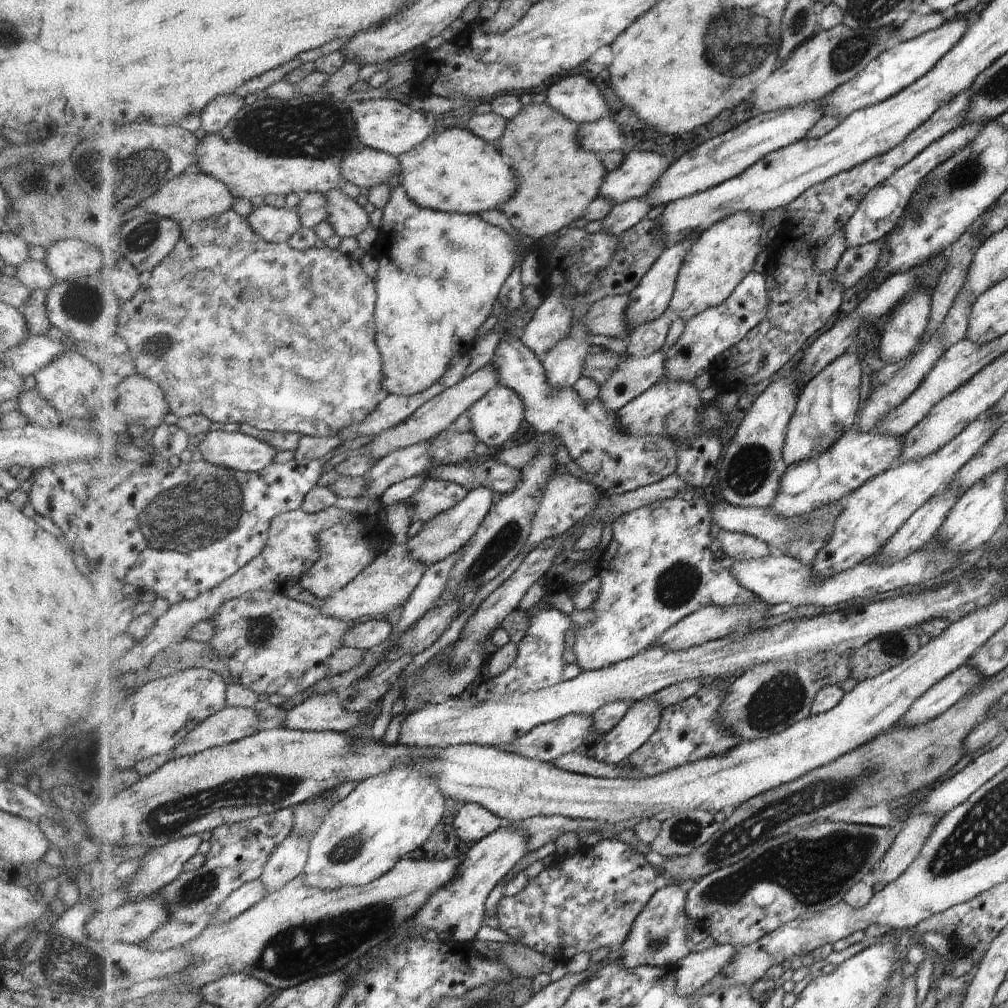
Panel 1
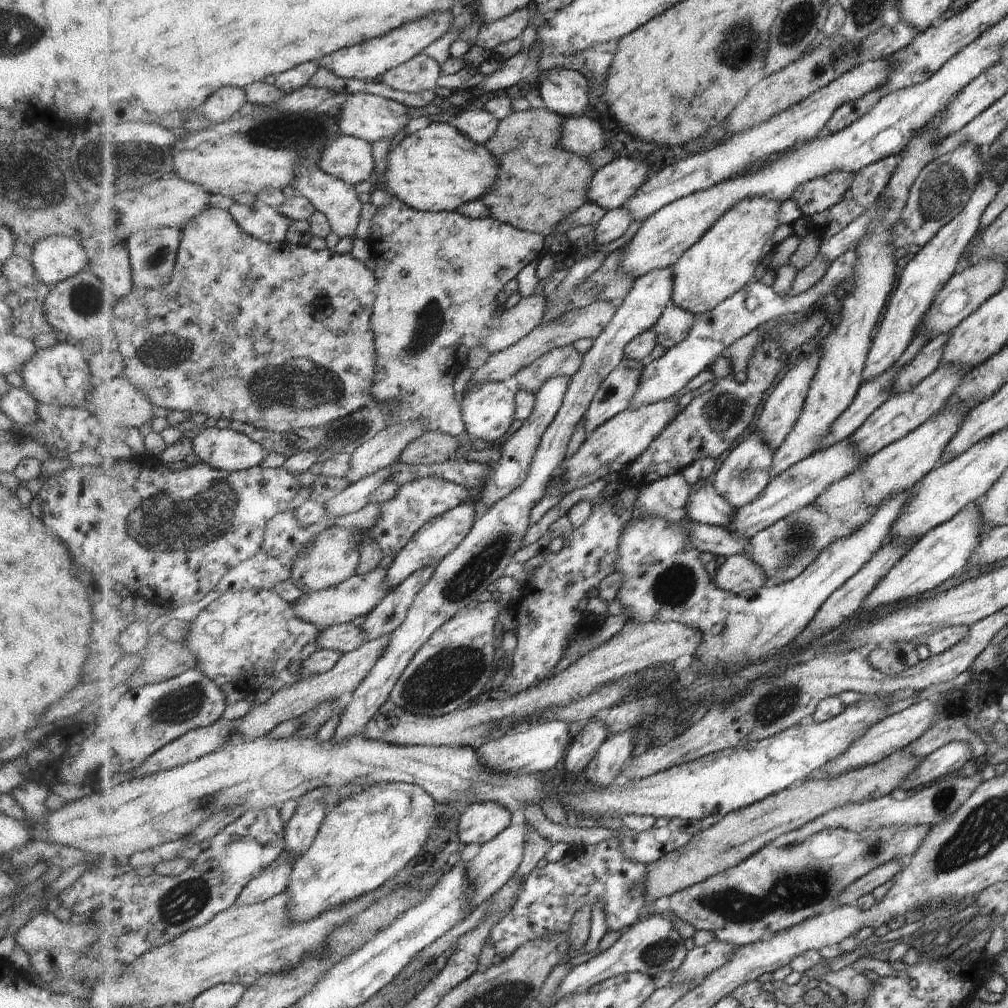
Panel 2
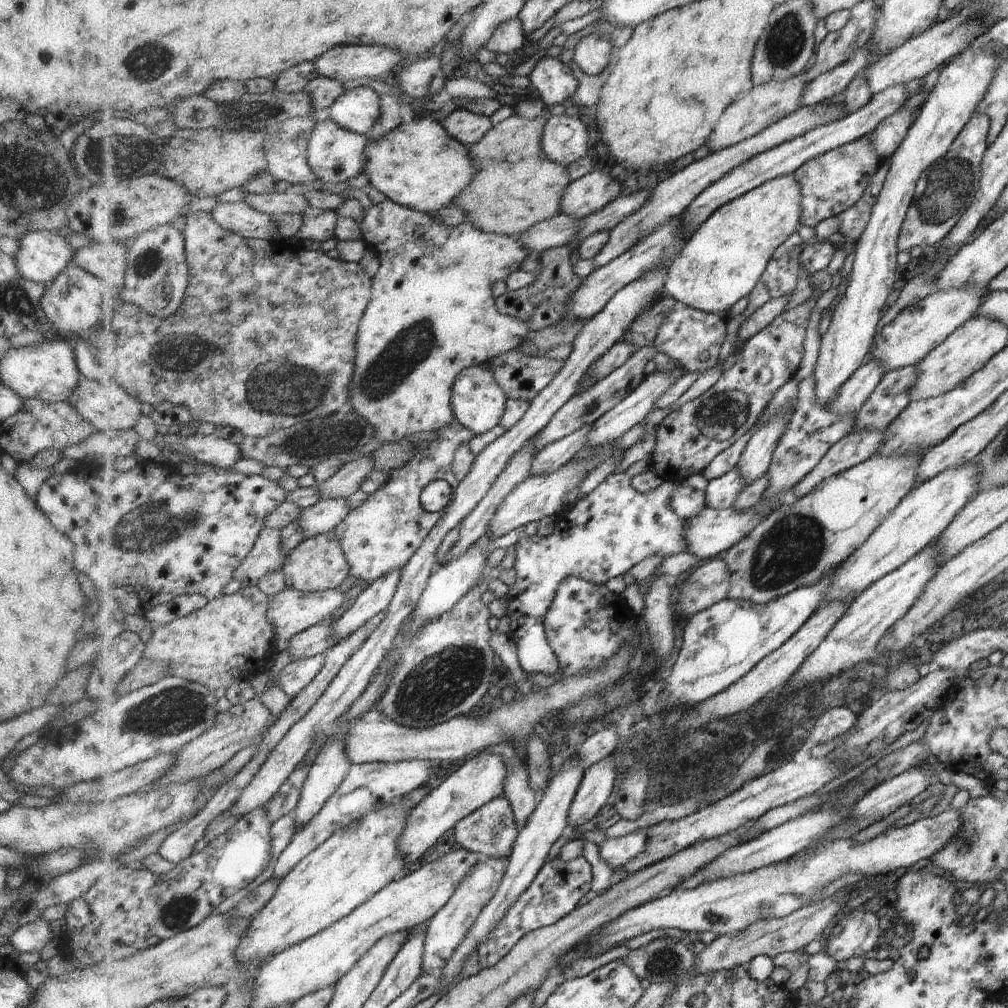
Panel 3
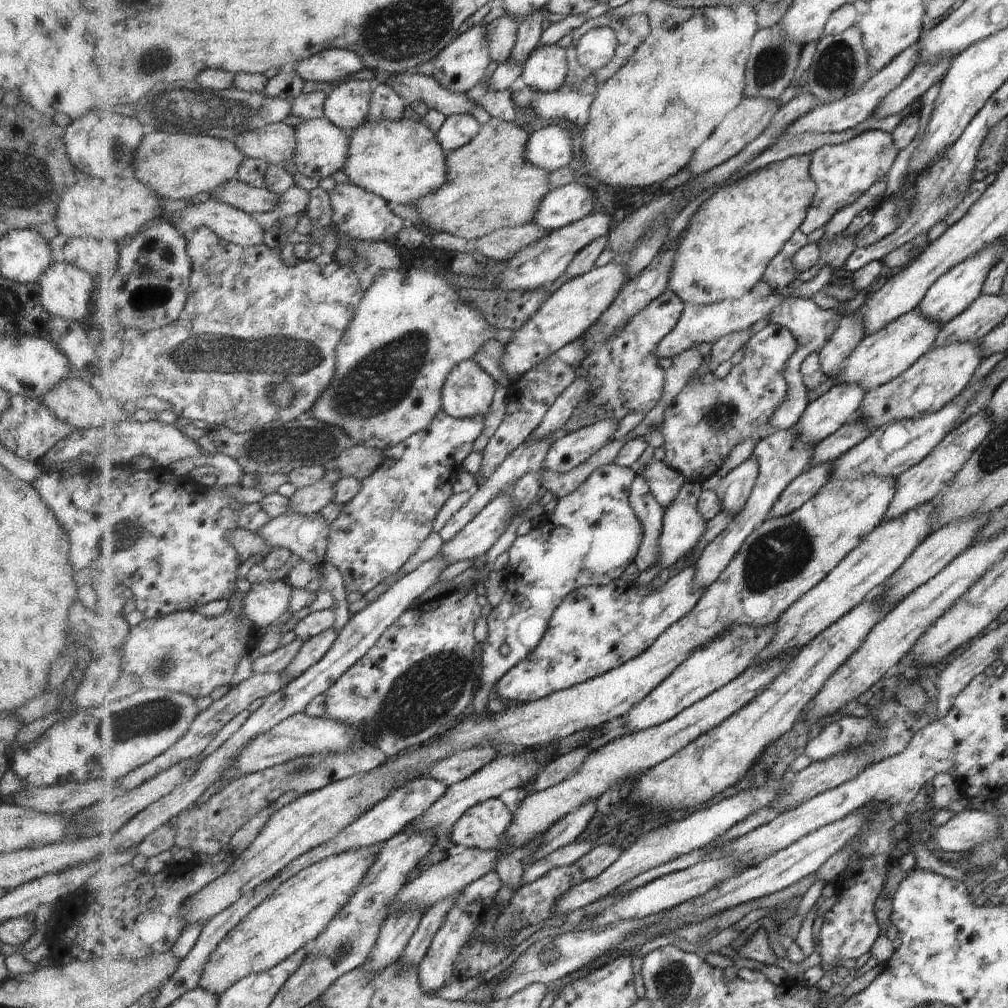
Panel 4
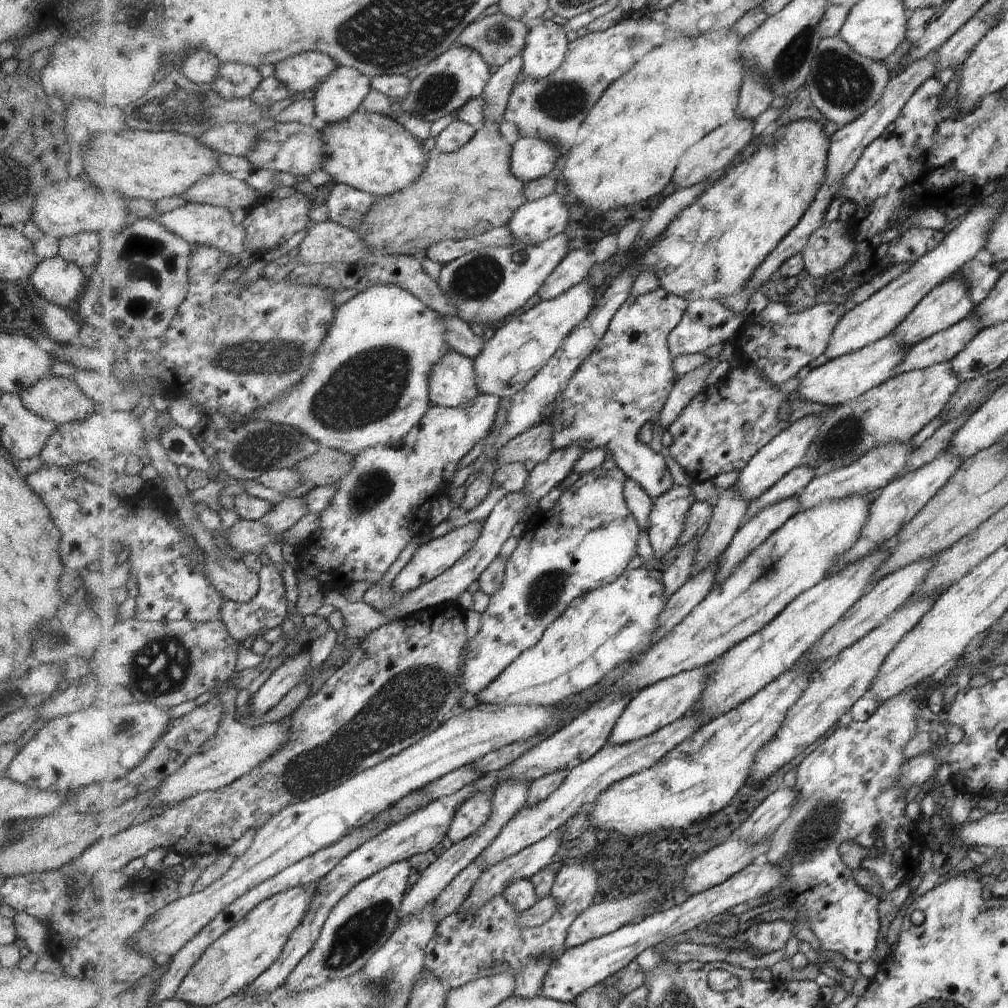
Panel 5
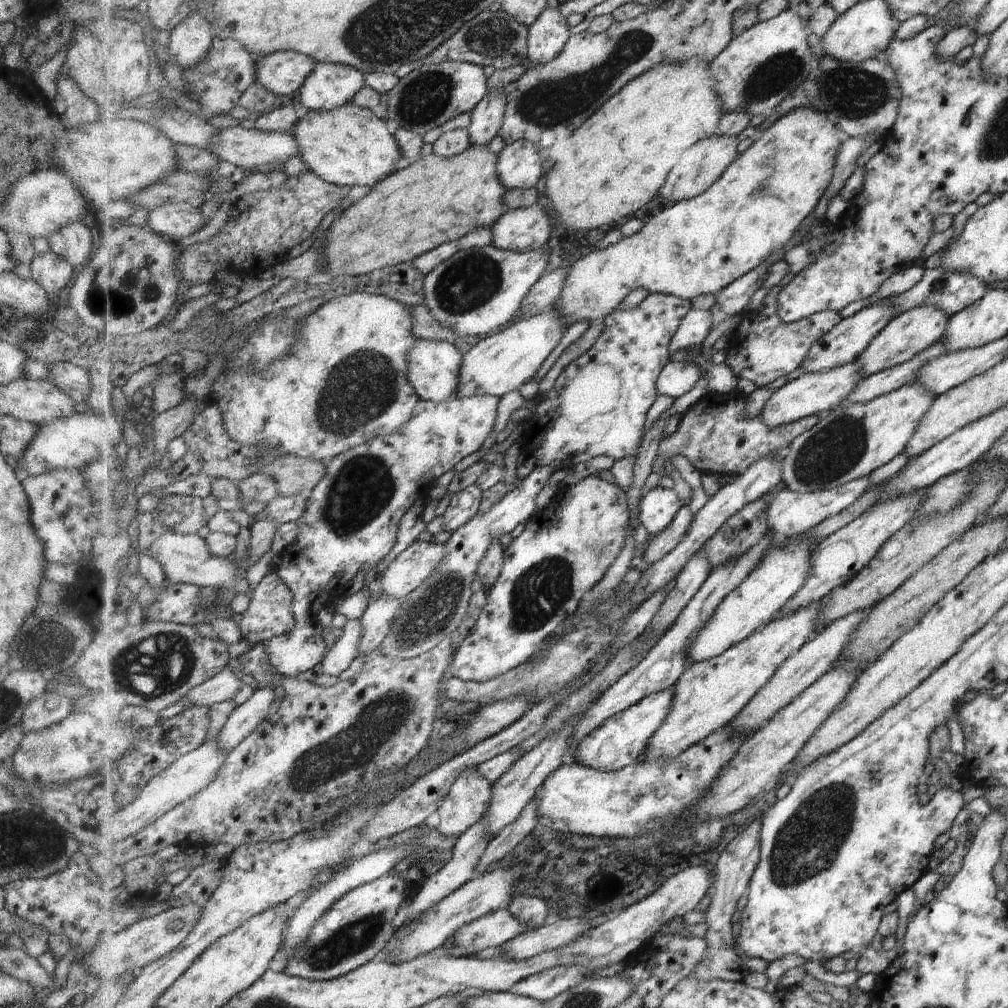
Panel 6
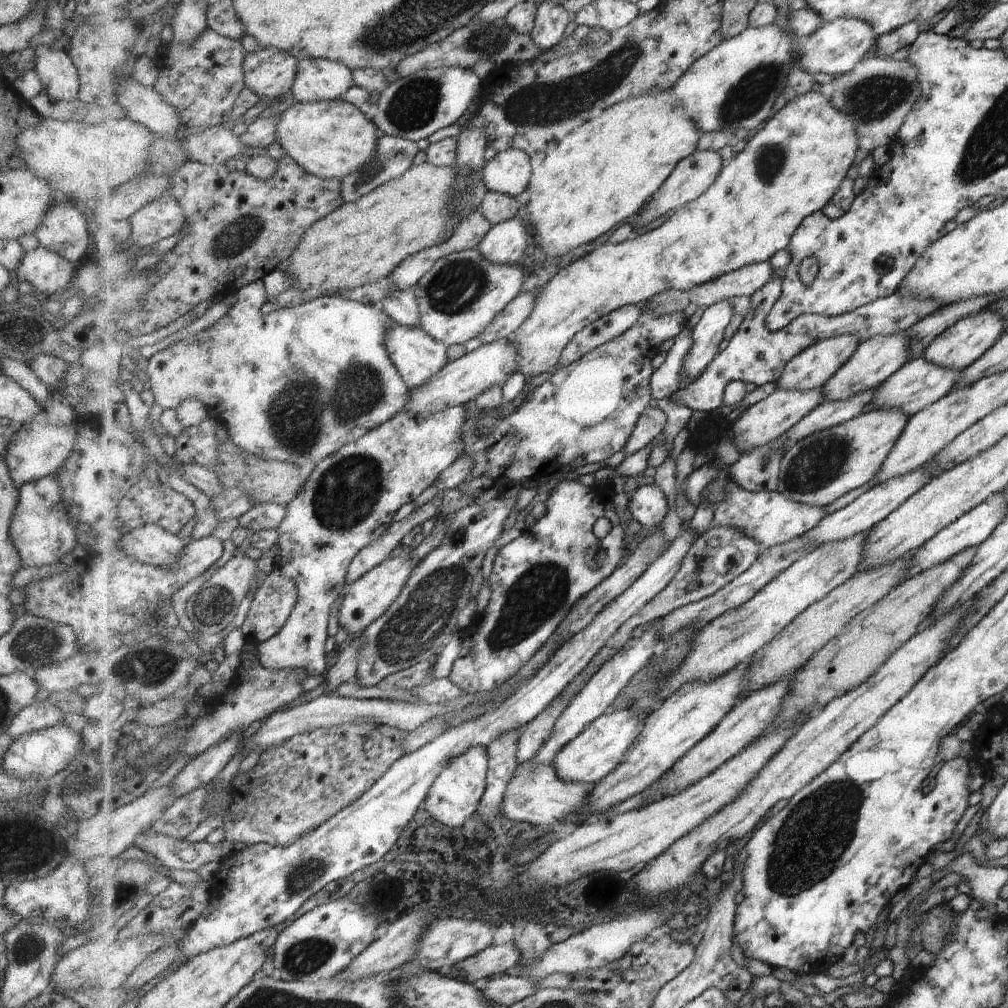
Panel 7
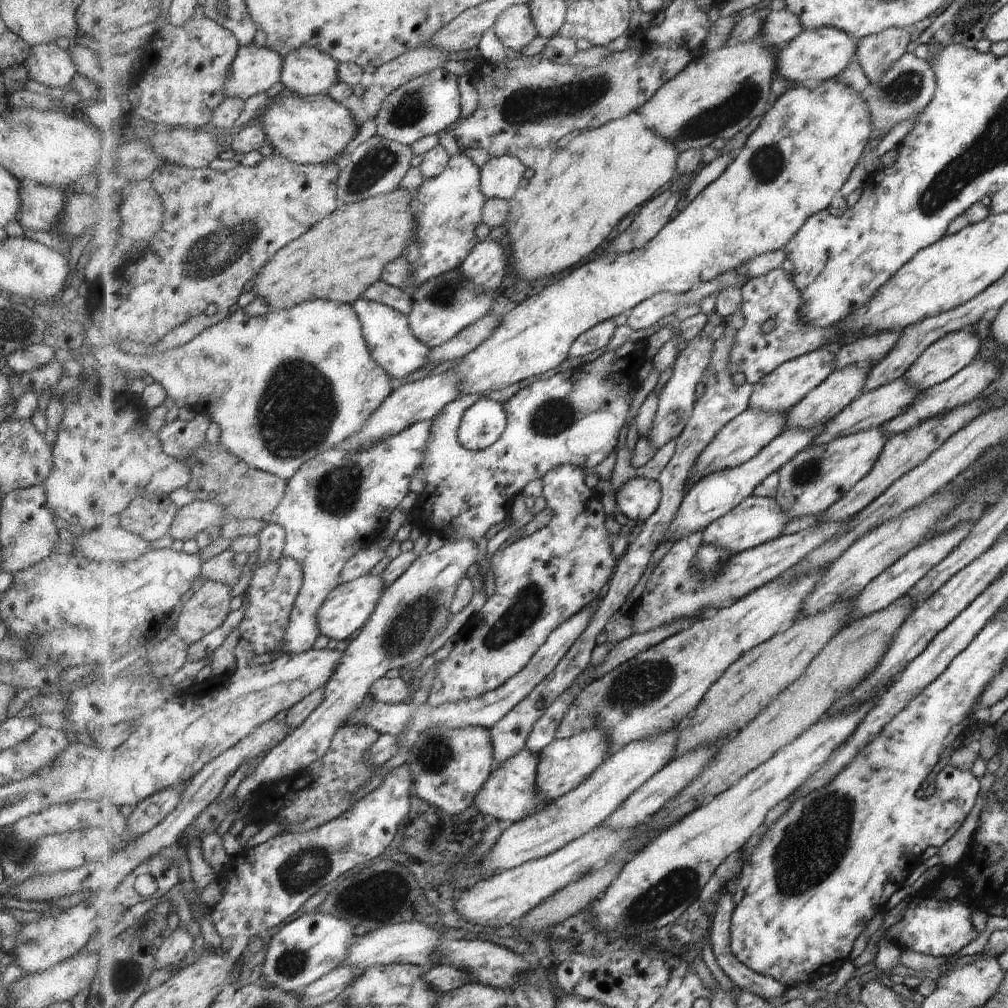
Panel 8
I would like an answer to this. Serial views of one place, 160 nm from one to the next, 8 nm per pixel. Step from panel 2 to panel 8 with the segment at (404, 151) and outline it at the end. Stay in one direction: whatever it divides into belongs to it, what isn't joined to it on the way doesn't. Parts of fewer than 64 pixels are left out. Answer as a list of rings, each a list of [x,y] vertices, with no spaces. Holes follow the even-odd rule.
[[[326,94],[279,96],[260,121],[275,152],[302,165],[324,165],[341,158],[358,132],[351,111]]]

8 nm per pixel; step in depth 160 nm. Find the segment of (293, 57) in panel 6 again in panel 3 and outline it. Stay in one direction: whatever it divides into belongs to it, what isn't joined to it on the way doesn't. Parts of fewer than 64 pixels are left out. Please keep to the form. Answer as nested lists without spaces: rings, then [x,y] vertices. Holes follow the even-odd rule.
[[[339,45],[314,60],[314,65],[321,77],[341,83],[345,80],[375,78],[379,74],[387,74],[403,58],[406,58],[405,54],[391,49]]]

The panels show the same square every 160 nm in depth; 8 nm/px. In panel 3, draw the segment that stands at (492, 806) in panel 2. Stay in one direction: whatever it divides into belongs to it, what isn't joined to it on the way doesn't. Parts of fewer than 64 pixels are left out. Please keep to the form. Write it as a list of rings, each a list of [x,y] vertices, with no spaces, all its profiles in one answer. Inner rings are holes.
[[[503,796],[491,800],[460,820],[454,829],[457,840],[463,849],[485,854],[492,859],[508,859],[512,855],[516,840],[520,835],[515,822],[514,808],[510,800]]]

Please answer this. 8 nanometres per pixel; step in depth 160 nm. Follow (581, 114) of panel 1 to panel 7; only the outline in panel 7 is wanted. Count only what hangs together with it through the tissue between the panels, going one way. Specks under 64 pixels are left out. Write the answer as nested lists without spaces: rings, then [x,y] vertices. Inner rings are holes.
[[[553,1],[542,2],[531,38],[537,46],[547,51],[564,40],[564,34],[571,22],[572,14],[563,5]]]

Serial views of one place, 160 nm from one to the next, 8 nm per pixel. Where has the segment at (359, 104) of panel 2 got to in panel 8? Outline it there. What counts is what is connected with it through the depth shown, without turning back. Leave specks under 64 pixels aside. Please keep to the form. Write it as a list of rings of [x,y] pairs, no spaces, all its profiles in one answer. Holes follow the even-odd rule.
[[[305,45],[283,58],[281,82],[291,92],[307,96],[327,95],[333,84],[341,82],[340,62],[321,49]]]

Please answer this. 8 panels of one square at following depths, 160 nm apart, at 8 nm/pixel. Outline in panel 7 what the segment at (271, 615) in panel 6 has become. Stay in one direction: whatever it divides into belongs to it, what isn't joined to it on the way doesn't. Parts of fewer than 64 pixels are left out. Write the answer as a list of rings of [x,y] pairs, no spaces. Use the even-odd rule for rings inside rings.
[[[278,568],[275,569],[267,578],[264,578],[252,598],[245,621],[241,626],[246,640],[257,645],[279,634],[285,623],[288,622],[299,599],[300,594],[297,585],[288,576],[285,576],[284,572],[281,572]]]

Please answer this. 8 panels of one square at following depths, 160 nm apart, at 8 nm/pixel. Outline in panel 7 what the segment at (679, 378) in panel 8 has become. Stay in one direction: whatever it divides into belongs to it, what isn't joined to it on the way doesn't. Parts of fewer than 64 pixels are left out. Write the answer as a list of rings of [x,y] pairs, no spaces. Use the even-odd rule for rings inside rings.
[[[720,301],[705,309],[701,320],[694,326],[693,344],[685,356],[680,370],[680,390],[692,385],[716,359],[719,344],[733,318],[733,308],[727,301]]]

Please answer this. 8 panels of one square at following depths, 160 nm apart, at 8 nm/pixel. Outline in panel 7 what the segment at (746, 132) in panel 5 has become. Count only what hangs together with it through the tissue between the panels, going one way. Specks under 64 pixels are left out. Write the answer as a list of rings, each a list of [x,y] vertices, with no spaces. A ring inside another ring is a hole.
[[[695,151],[691,156],[684,158],[673,171],[673,174],[665,181],[663,187],[646,203],[637,214],[633,226],[635,229],[645,228],[647,224],[663,218],[665,214],[678,211],[692,203],[696,198],[704,195],[713,186],[720,176],[720,172],[726,161],[721,159],[717,151]]]

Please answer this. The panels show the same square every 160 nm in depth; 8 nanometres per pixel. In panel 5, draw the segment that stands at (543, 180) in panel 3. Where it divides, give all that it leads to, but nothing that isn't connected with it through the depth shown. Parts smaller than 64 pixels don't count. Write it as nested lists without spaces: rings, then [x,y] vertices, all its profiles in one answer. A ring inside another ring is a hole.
[[[485,121],[476,135],[463,148],[452,153],[433,153],[424,174],[412,185],[390,195],[377,196],[372,210],[364,216],[364,224],[355,231],[366,244],[383,255],[409,255],[414,249],[429,248],[444,240],[477,238],[480,234],[497,227],[505,227],[513,214],[529,202],[524,193],[524,180],[512,172],[512,150],[499,134],[501,121]]]

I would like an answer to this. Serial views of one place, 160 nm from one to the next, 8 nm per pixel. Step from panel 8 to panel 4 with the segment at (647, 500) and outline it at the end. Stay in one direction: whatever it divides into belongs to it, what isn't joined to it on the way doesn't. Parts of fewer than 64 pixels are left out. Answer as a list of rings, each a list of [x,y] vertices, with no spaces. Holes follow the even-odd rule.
[[[684,481],[683,490],[676,496],[675,503],[665,507],[663,528],[659,539],[659,558],[657,564],[650,569],[645,569],[637,578],[637,584],[647,585],[657,578],[657,574],[669,566],[673,566],[679,558],[685,559],[692,555],[693,551],[700,546],[699,542],[704,538],[704,532],[708,530],[708,522],[699,512],[698,502],[701,494],[701,484],[691,481]]]

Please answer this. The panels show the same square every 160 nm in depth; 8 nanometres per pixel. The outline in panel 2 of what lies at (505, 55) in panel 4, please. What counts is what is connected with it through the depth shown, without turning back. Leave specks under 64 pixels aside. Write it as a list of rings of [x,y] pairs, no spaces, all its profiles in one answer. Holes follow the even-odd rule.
[[[526,7],[502,20],[482,24],[479,27],[476,45],[483,49],[492,50],[503,42],[509,42],[509,40],[521,36],[523,30],[529,26],[529,20],[533,17],[533,13],[533,7]]]

